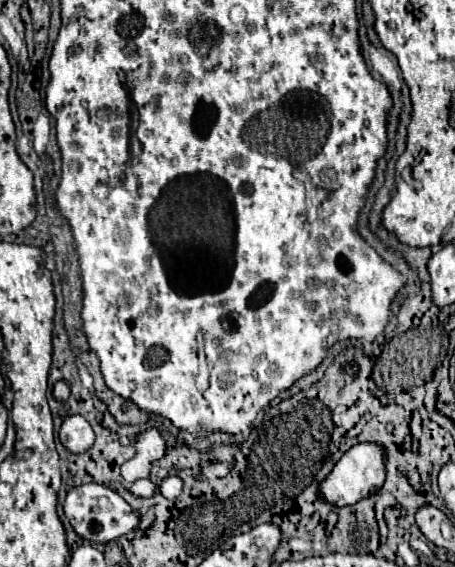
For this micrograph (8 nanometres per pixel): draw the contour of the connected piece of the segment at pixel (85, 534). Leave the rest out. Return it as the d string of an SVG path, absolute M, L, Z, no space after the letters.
M86 483L80 487L74 487L68 491L64 499L64 513L72 525L72 529L86 541L92 543L110 543L130 531L138 525L138 515L132 511L132 507L112 489L98 485L98 483Z

